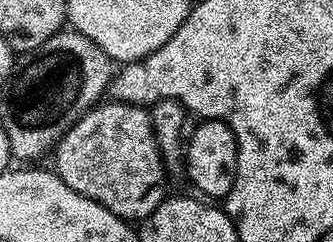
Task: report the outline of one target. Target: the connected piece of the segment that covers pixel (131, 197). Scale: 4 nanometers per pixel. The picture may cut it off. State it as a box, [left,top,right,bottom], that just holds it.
[54,101,166,221]

